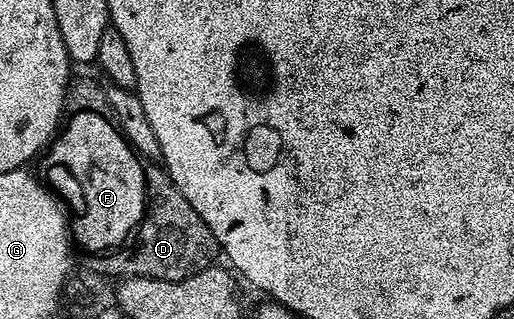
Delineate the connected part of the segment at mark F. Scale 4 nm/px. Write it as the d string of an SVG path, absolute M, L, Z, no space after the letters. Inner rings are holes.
M73 80L64 95L66 120L51 142L50 148L43 154L43 157L45 156L45 178L43 177L43 180L55 190L59 200L69 210L72 208L76 212L74 215L71 214L70 217L71 236L79 248L81 245L82 248L89 249L89 254L92 255L100 255L119 248L125 242L123 240L127 236L129 238L139 226L146 208L144 195L145 166L142 164L136 150L124 138L124 134L121 133L111 116L105 115L103 112L100 114L96 110L101 109L101 111L104 111L107 108L108 100L104 98L104 89L101 86L96 86L92 81Z

